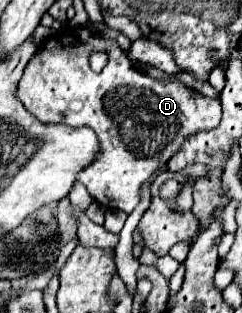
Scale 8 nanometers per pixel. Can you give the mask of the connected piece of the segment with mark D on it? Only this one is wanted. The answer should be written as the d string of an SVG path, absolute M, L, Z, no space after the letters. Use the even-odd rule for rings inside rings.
M69 26L39 46L37 54L33 54L19 80L19 100L41 122L65 122L69 126L89 126L95 130L101 142L101 158L97 158L97 162L85 168L77 178L87 188L87 192L97 198L99 204L105 204L107 208L119 208L125 214L131 214L139 204L141 184L165 162L169 162L169 158L181 148L185 136L197 130L211 130L221 122L219 98L207 98L199 92L193 94L193 90L183 82L161 82L147 76L145 72L135 70L113 38L101 36L99 32L85 26ZM95 50L109 52L109 62L101 72L93 72L89 66L89 56Z

